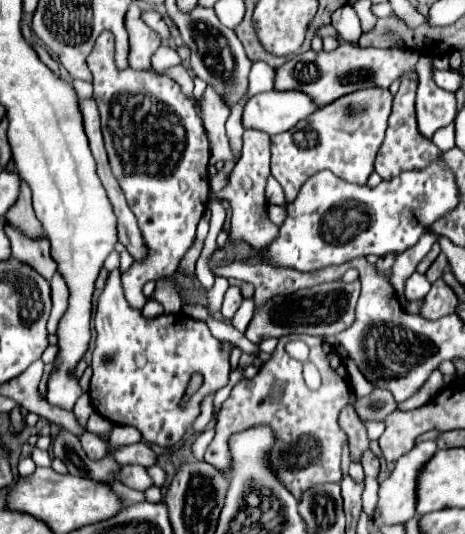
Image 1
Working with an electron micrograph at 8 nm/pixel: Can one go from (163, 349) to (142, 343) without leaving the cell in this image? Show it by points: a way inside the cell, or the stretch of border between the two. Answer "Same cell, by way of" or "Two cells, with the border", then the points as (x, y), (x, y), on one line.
Same cell, by way of (152, 336)

